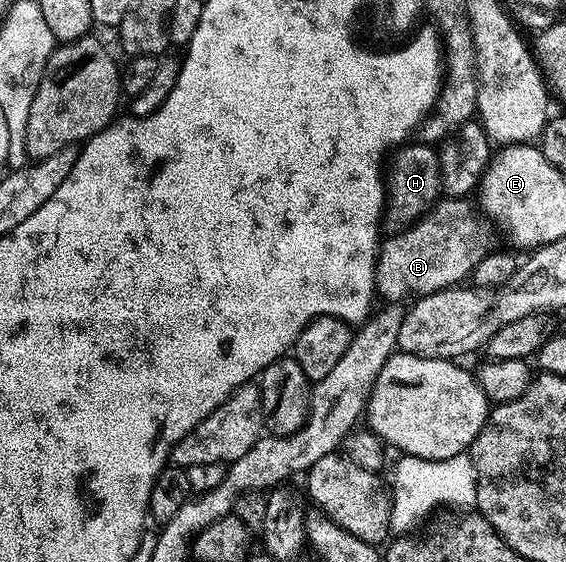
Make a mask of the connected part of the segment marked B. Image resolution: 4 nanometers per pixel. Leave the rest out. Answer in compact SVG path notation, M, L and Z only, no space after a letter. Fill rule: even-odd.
M469 198L442 199L418 224L406 232L390 235L389 241L386 239L380 245L376 295L382 301L405 302L410 297L430 296L432 292L452 288L472 277L475 266L494 251L495 224L471 201Z

